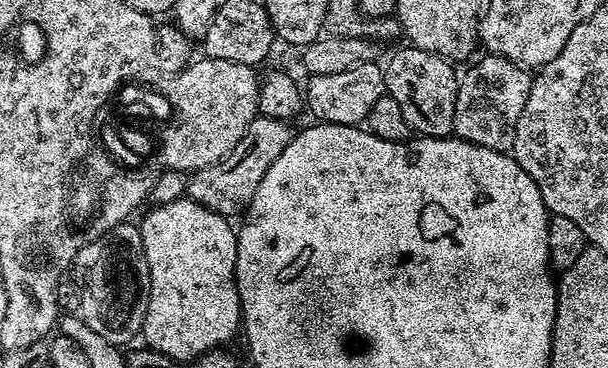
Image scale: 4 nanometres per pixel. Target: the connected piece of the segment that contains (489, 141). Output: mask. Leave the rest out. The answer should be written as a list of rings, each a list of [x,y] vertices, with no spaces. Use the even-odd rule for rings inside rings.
[[[503,55],[483,56],[483,59],[475,58],[466,76],[459,78],[453,134],[469,143],[508,153],[514,148],[516,123],[526,104],[533,76],[527,68],[508,61]]]

